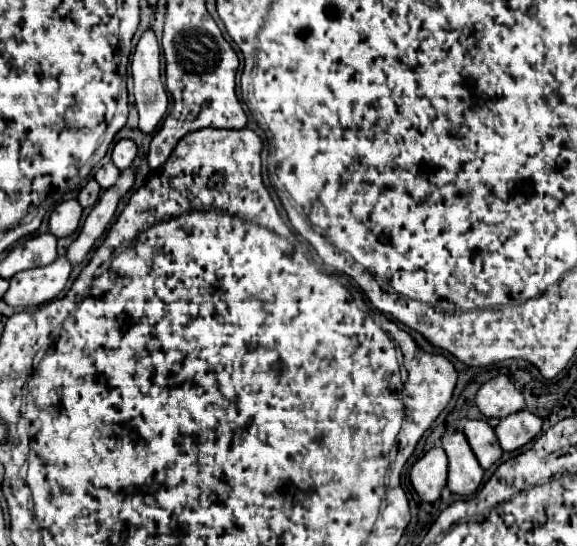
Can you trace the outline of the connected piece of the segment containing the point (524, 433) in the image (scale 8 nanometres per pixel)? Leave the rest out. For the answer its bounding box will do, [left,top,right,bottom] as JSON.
[495,409,541,453]

